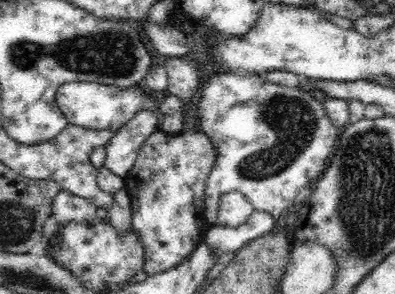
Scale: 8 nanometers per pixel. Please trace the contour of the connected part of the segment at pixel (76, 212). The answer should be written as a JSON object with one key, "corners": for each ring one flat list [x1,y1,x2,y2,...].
{"corners":[[62,189,55,195,52,205,51,215,55,217,56,231,61,231,71,221,80,221,81,223,84,221,84,223,93,225,97,208,91,201]]}

